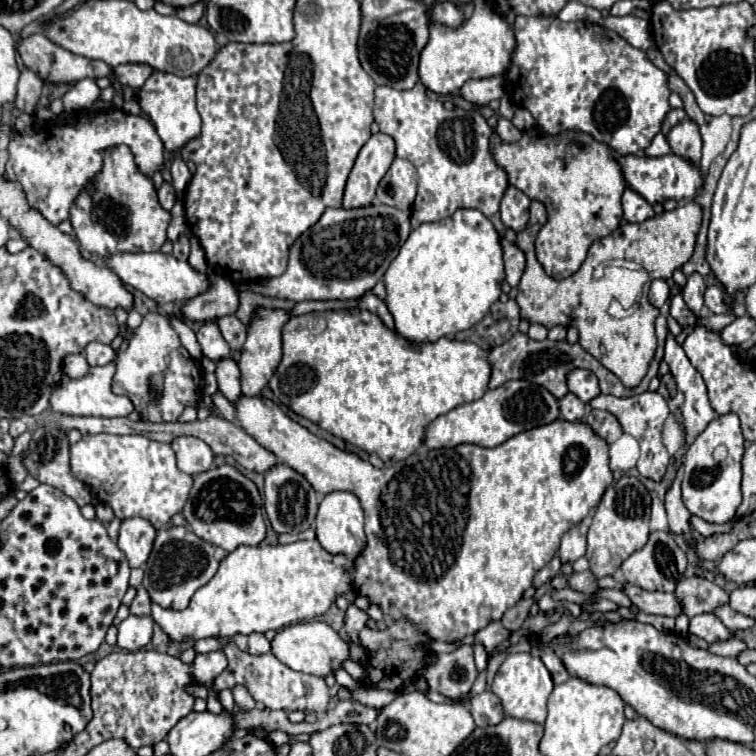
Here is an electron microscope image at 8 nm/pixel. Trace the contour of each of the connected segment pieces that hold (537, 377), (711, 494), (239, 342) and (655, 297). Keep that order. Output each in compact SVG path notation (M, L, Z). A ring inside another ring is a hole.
M659 316L657 322L657 352L655 352L655 358L651 362L651 368L647 372L647 376L643 378L643 382L633 388L633 390L627 390L617 376L613 376L607 368L603 368L589 352L585 352L581 348L579 342L575 344L569 344L567 340L559 340L559 342L553 342L549 338L545 340L533 340L529 338L527 334L523 332L517 332L513 334L509 340L505 340L503 344L495 346L491 352L489 352L489 360L491 360L491 366L493 366L493 374L491 374L491 382L489 382L489 388L499 388L503 386L505 382L509 380L515 380L515 378L523 378L523 380L529 380L529 382L535 382L539 386L545 386L555 398L563 398L565 394L569 394L567 390L567 374L575 368L587 368L591 372L595 372L595 376L599 378L599 386L601 386L601 392L603 394L613 394L613 396L619 396L619 398L627 398L627 396L637 396L637 394L643 394L647 388L649 388L649 382L653 376L657 376L657 370L659 370L659 362L663 360L663 346L665 346L665 336L667 336L667 322L665 322L665 316Z
M725 414L715 418L689 446L685 454L685 474L683 474L683 502L693 516L703 518L709 524L727 524L735 518L741 504L741 456L743 456L743 434L739 428L739 418L735 414ZM723 444L729 454L721 464L713 462L713 450Z
M223 316L217 320L217 324L219 324L223 338L231 346L231 350L239 350L247 338L247 330L245 330L243 322L237 316Z
M653 280L651 282L651 290L649 290L649 302L655 306L655 308L661 308L667 300L669 300L669 284L665 280Z

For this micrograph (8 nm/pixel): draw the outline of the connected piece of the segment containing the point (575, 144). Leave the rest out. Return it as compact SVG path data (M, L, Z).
M531 128L513 144L503 142L499 134L493 132L491 154L497 166L507 172L509 184L547 208L547 224L537 236L535 252L551 278L561 280L575 274L583 264L589 246L619 228L623 220L621 196L627 182L619 156L605 142L579 130L551 136Z

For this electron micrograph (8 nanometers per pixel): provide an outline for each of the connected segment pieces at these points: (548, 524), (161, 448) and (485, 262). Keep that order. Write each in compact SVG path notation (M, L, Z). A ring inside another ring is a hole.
M253 396L253 398L239 398L239 404L235 404L237 410L237 420L243 426L243 430L253 436L263 448L267 448L269 452L273 452L277 456L279 462L295 468L299 474L303 474L309 484L319 492L319 494L329 494L335 490L347 490L353 492L363 510L365 510L365 534L367 534L367 546L363 548L363 552L355 558L355 574L353 574L353 588L359 596L365 596L371 604L379 606L383 616L391 618L391 620L409 620L421 634L429 636L431 640L441 640L441 642L455 642L467 634L475 634L477 630L485 628L489 622L501 620L505 610L515 606L527 588L533 586L533 576L557 554L559 550L559 542L561 536L575 524L579 524L593 506L599 504L607 482L613 482L613 474L609 470L609 446L605 440L599 440L599 436L595 436L595 432L591 432L591 428L587 428L587 424L579 422L567 422L567 420L557 420L555 424L547 424L543 428L533 428L527 432L521 432L513 438L509 438L507 442L495 446L495 448L481 448L477 444L459 444L455 448L441 448L441 450L429 450L427 446L421 446L415 454L411 454L407 460L395 462L393 466L385 466L385 468L375 468L371 462L361 460L357 454L353 452L345 452L335 448L333 444L329 444L327 440L311 434L307 428L303 428L301 424L293 422L275 402L261 398L261 396Z
M85 434L79 442L71 444L69 454L71 474L87 484L117 518L147 518L157 530L171 528L171 518L183 512L193 486L193 478L177 468L173 448L145 436ZM101 492L105 498L101 498Z
M459 208L447 220L421 224L409 234L407 242L399 250L399 256L391 262L383 276L387 290L385 304L395 320L395 330L405 340L417 344L437 342L443 336L457 334L477 324L487 314L487 308L491 308L491 304L499 298L503 278L503 252L497 230L479 210Z

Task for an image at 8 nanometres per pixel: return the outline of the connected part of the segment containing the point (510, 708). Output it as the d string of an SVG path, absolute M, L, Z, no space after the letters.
M511 652L503 660L503 664L499 666L499 670L493 678L491 690L501 698L505 714L509 714L513 718L543 724L545 716L547 716L545 704L547 704L547 698L553 690L553 678L551 678L549 670L545 668L545 664L539 656L533 656L529 652Z

